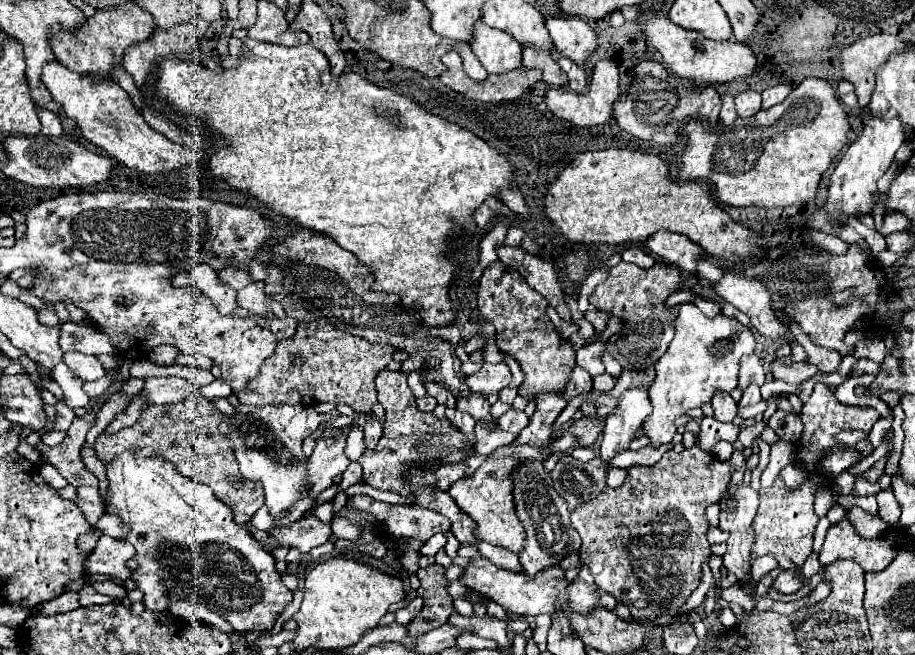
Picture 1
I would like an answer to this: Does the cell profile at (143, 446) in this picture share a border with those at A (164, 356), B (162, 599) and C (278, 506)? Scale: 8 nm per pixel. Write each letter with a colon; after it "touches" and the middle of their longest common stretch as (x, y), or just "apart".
A: apart
B: touches (163, 458)
C: touches (237, 461)

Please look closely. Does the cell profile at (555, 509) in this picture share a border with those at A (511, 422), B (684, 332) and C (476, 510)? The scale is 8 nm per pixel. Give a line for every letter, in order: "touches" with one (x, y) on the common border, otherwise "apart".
A: apart
B: apart
C: touches (514, 507)

